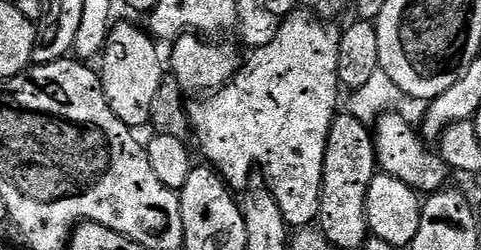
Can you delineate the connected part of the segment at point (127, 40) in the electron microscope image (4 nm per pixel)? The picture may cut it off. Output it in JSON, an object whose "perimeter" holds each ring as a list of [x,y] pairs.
{"perimeter":[[[117,24],[109,29],[105,48],[100,53],[102,89],[113,113],[132,130],[138,130],[140,126],[144,128],[149,125],[152,106],[159,103],[164,56],[158,53],[159,45],[145,27],[142,29],[134,24]]]}

